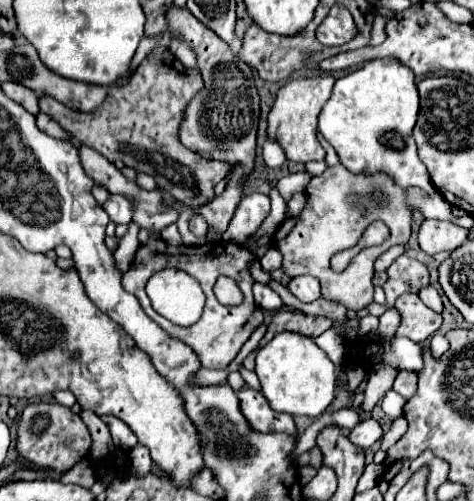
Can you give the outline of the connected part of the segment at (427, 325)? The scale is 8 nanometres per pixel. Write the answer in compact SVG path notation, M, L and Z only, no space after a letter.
M406 293L404 297L398 297L396 309L402 315L402 325L396 335L404 335L416 343L432 337L442 325L442 315L432 313L432 309L428 309L418 295Z

